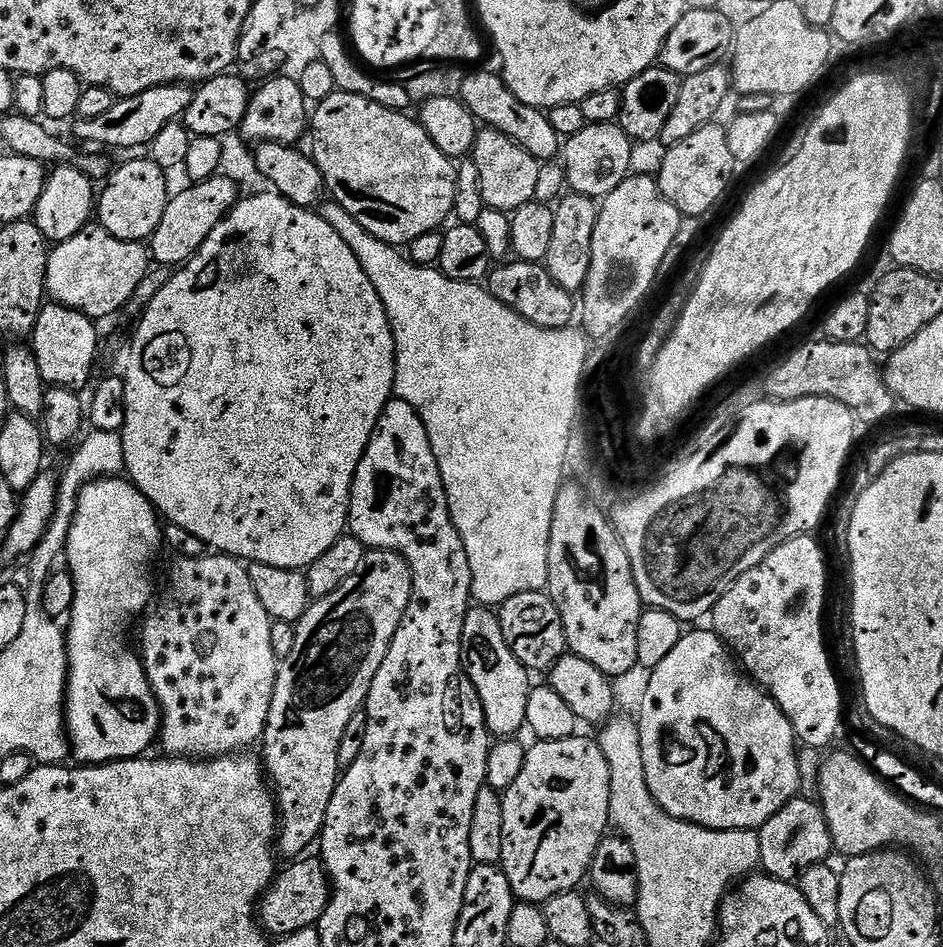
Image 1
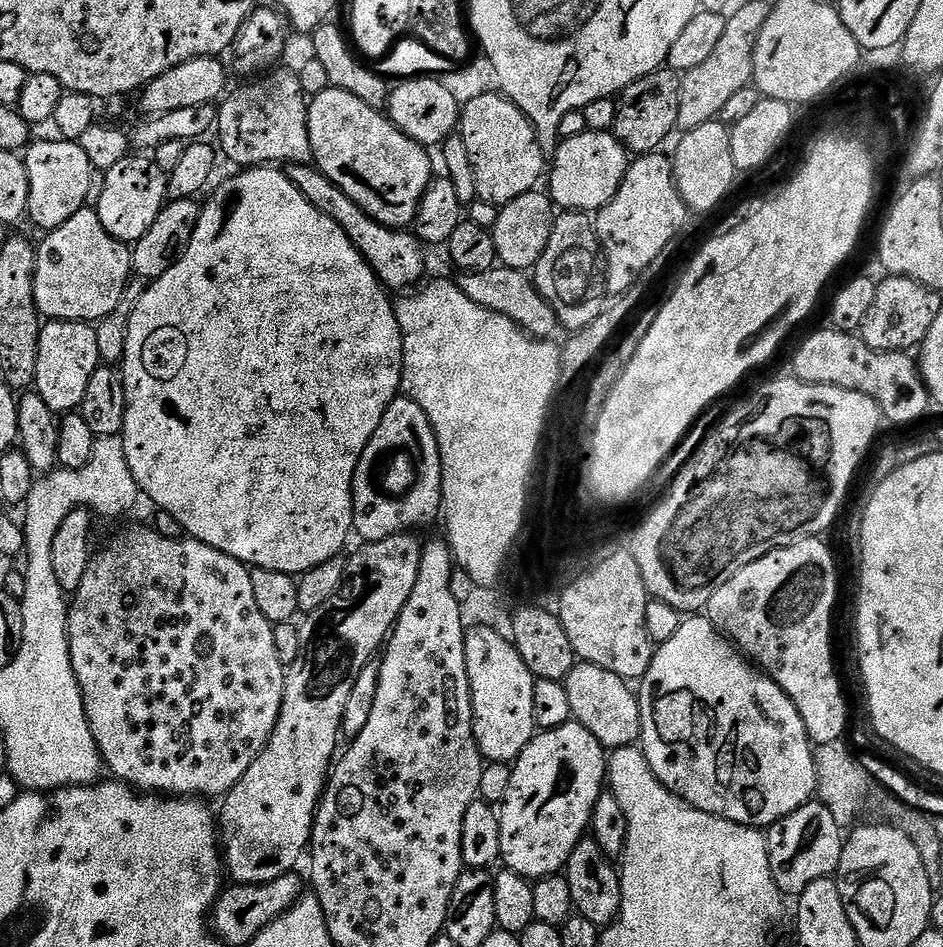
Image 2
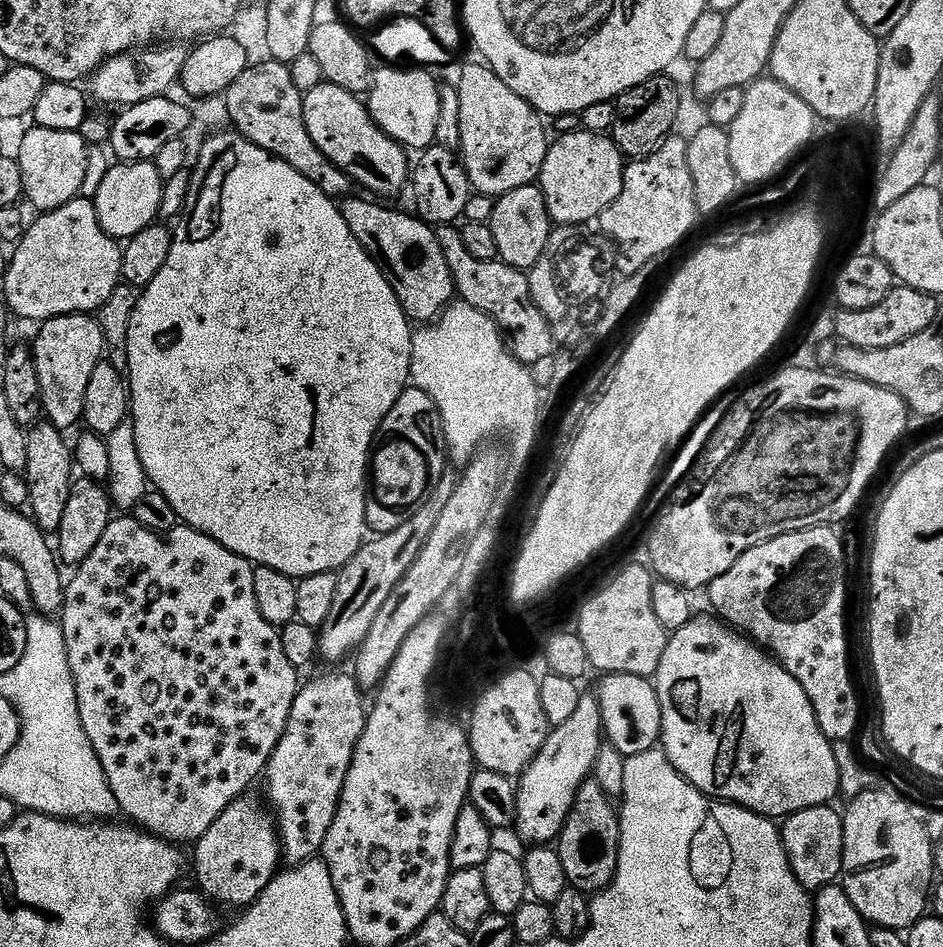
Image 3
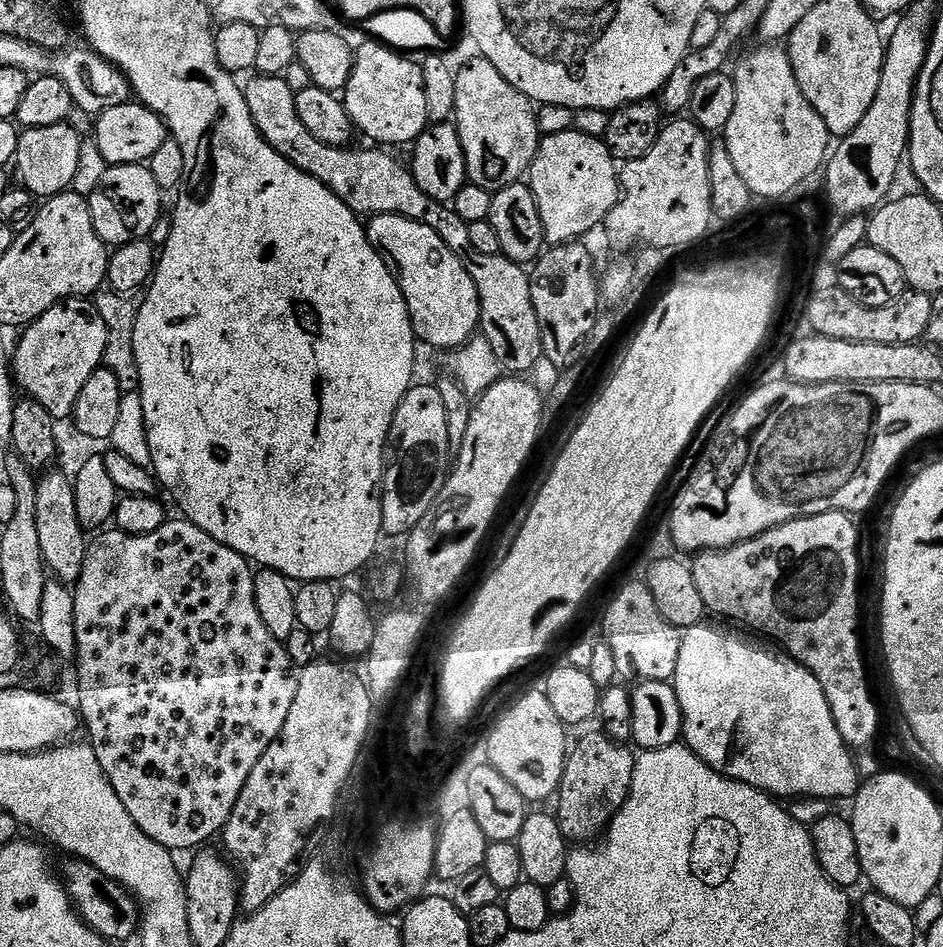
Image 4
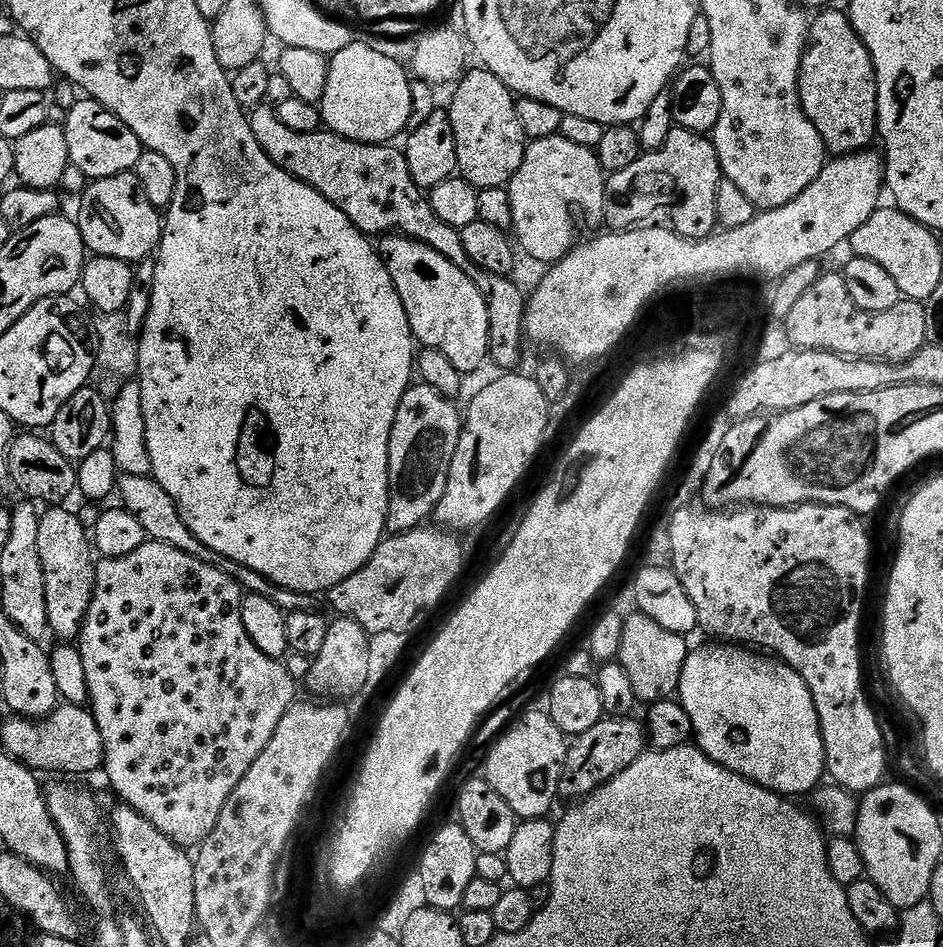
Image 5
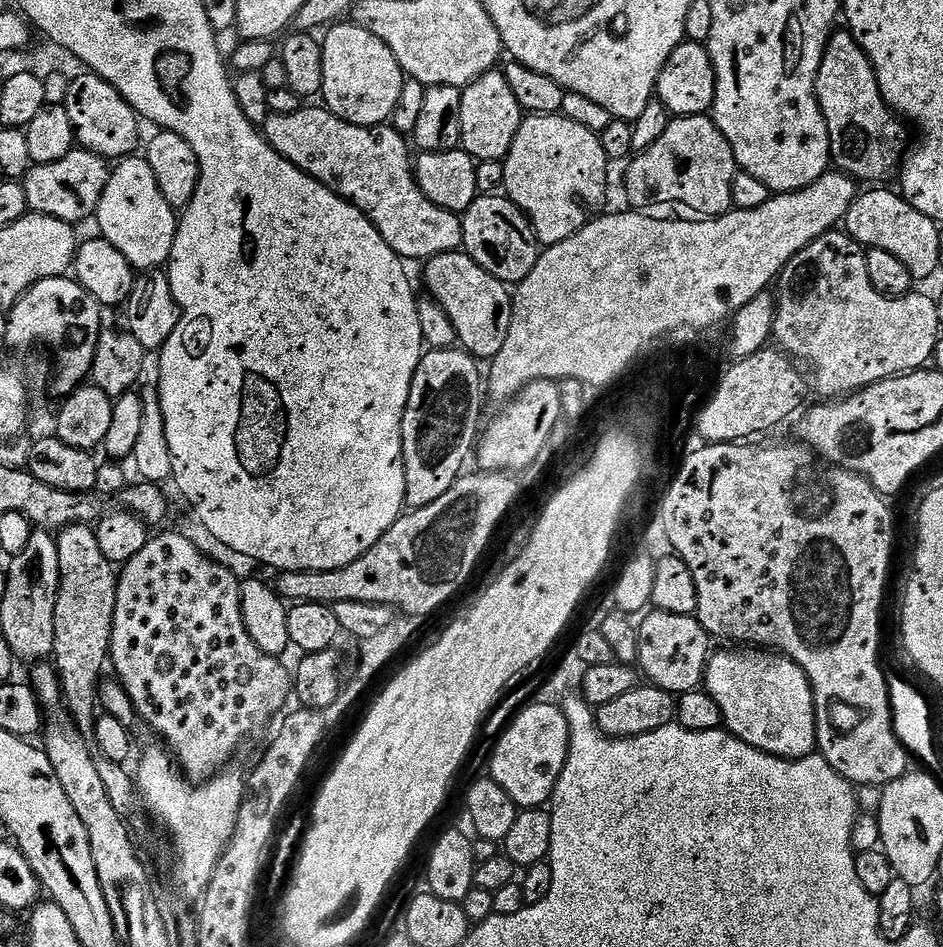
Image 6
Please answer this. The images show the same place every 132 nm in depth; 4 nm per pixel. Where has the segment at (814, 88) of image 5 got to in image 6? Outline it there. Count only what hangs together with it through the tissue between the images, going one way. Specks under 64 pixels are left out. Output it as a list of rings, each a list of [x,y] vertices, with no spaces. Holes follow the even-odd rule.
[[[836,30],[829,38],[816,79],[816,97],[830,134],[831,163],[839,171],[857,182],[884,182],[901,167],[906,147],[896,125],[897,117],[880,92],[868,56],[851,32]]]

